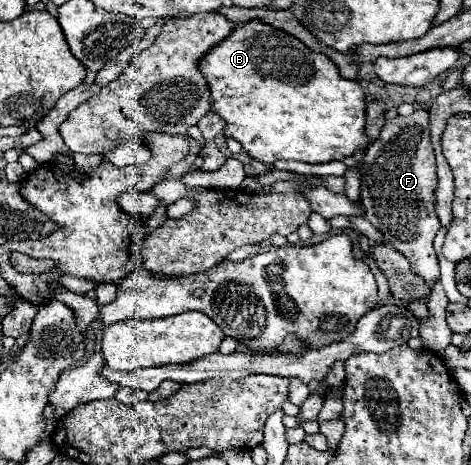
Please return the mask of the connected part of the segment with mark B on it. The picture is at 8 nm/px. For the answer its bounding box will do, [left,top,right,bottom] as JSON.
[200,20,370,164]

